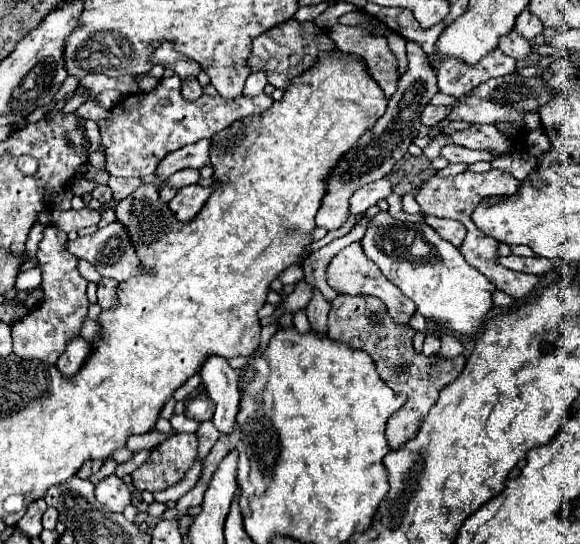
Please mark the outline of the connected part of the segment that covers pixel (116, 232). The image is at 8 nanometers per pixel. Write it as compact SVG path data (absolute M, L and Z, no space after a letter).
M118 220L110 222L104 228L98 228L90 236L82 236L82 238L76 238L74 242L68 242L66 248L70 254L74 254L82 260L88 260L104 278L114 278L118 282L124 282L140 272L146 272L146 268L140 264L140 258L136 256L136 250L132 248L128 228L124 228L124 224L120 224Z

